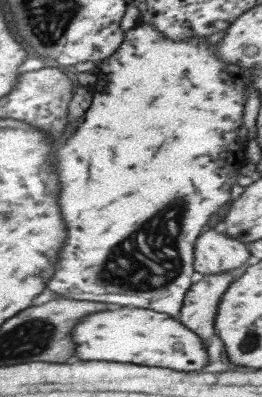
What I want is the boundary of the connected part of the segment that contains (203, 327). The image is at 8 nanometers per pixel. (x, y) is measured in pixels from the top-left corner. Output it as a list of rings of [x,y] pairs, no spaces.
[[[232,274],[202,276],[202,280],[194,282],[188,288],[182,300],[178,320],[196,336],[200,336],[204,344],[208,344],[208,338],[214,332],[212,322],[214,322],[216,306],[230,282],[232,282]]]

